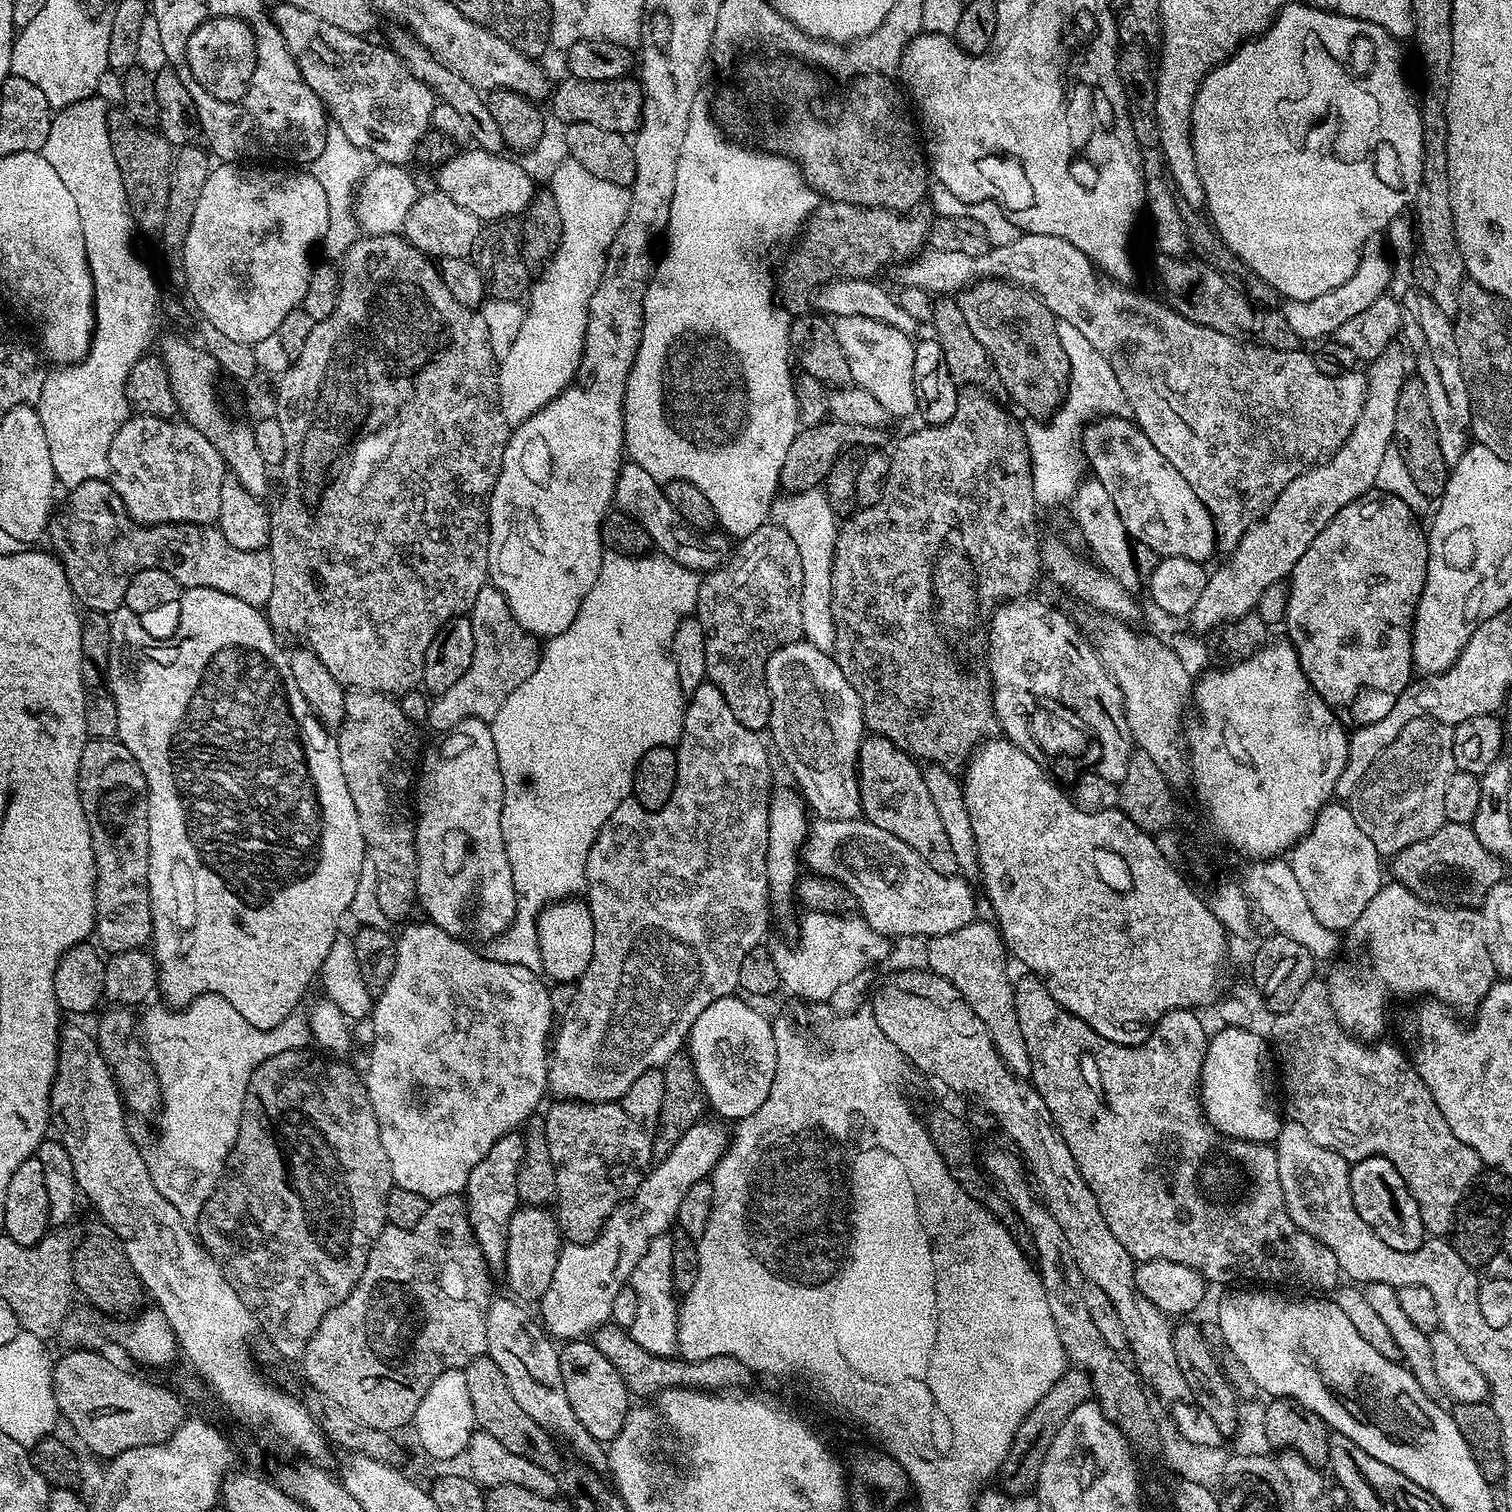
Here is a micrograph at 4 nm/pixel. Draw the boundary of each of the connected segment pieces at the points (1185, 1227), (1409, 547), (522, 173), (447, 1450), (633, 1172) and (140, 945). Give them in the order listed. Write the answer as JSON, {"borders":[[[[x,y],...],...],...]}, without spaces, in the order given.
{"borders":[[[[1024,974],[1021,980],[1015,981],[1014,1010],[1018,1014],[1018,1026],[1022,1030],[1022,1038],[1026,1038],[1026,1054],[1030,1058],[1032,1074],[1030,1083],[1036,1093],[1046,1102],[1046,1110],[1050,1110],[1052,1120],[1066,1142],[1070,1154],[1074,1154],[1074,1162],[1094,1198],[1098,1202],[1098,1210],[1102,1210],[1102,1218],[1106,1218],[1106,1226],[1110,1226],[1110,1234],[1126,1246],[1133,1261],[1169,1260],[1196,1269],[1205,1281],[1216,1284],[1228,1284],[1231,1280],[1261,1280],[1264,1286],[1280,1286],[1289,1284],[1292,1288],[1317,1288],[1317,1293],[1328,1294],[1341,1283],[1342,1273],[1338,1266],[1338,1258],[1334,1258],[1334,1250],[1322,1242],[1318,1242],[1310,1234],[1300,1231],[1290,1214],[1284,1209],[1282,1184],[1278,1182],[1278,1158],[1276,1149],[1271,1143],[1252,1143],[1236,1139],[1221,1139],[1217,1131],[1209,1127],[1201,1111],[1200,1075],[1203,1070],[1203,1059],[1206,1058],[1209,1033],[1204,1033],[1204,1024],[1195,1011],[1187,1008],[1176,1008],[1167,1012],[1147,1033],[1146,1039],[1139,1046],[1115,1044],[1102,1034],[1098,1034],[1082,1018],[1070,1014],[1044,987],[1038,976]]],[[[1369,494],[1360,496],[1354,502],[1342,506],[1334,518],[1320,531],[1318,538],[1306,546],[1306,554],[1298,558],[1294,566],[1290,583],[1288,584],[1288,605],[1283,623],[1288,624],[1288,636],[1293,648],[1300,652],[1300,665],[1306,678],[1312,683],[1312,689],[1317,692],[1333,709],[1348,708],[1350,715],[1356,719],[1357,725],[1378,722],[1378,718],[1386,718],[1390,714],[1390,706],[1398,702],[1398,698],[1408,689],[1414,680],[1412,666],[1412,623],[1416,617],[1416,607],[1422,598],[1422,590],[1428,573],[1428,537],[1425,529],[1420,529],[1417,513],[1412,512],[1410,506],[1399,498],[1385,494]]],[[[477,148],[464,151],[458,156],[449,157],[445,164],[440,165],[435,173],[435,187],[482,222],[500,222],[523,215],[536,192],[529,174],[505,155]]],[[[446,1370],[438,1374],[434,1382],[430,1382],[430,1390],[426,1390],[422,1402],[418,1402],[418,1410],[412,1415],[411,1427],[416,1428],[417,1442],[436,1460],[452,1460],[455,1456],[463,1457],[467,1453],[468,1443],[478,1425],[463,1370]]],[[[651,1068],[622,1098],[601,1104],[562,1100],[546,1112],[546,1142],[550,1142],[550,1158],[556,1167],[554,1215],[568,1244],[589,1244],[596,1239],[609,1214],[621,1200],[629,1200],[648,1175],[654,1164],[652,1143],[663,1097],[664,1073]]],[[[89,738],[78,766],[78,794],[82,798],[82,810],[90,826],[96,863],[95,939],[101,949],[109,948],[107,951],[112,954],[143,949],[152,939],[146,778],[134,754],[130,754],[130,750],[126,750],[119,739]]]]}

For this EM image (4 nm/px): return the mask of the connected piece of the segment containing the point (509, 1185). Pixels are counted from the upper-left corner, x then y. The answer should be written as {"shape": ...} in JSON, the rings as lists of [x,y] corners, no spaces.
{"shape":[[[519,1131],[506,1133],[494,1146],[490,1146],[490,1154],[470,1170],[468,1184],[462,1193],[466,1201],[468,1221],[472,1227],[474,1238],[484,1255],[484,1261],[489,1269],[500,1270],[504,1267],[506,1258],[506,1242],[510,1218],[515,1214],[520,1204],[518,1194],[518,1166],[524,1153],[524,1138]]]}

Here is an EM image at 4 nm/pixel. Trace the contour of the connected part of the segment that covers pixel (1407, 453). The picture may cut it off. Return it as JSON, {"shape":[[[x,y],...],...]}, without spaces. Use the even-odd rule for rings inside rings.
{"shape":[[[1409,375],[1398,394],[1398,406],[1394,414],[1394,443],[1401,451],[1402,459],[1414,478],[1421,494],[1427,498],[1439,498],[1444,495],[1450,466],[1442,456],[1438,442],[1438,430],[1435,428],[1437,413],[1432,412],[1432,400],[1428,397],[1428,388],[1416,377]]]}

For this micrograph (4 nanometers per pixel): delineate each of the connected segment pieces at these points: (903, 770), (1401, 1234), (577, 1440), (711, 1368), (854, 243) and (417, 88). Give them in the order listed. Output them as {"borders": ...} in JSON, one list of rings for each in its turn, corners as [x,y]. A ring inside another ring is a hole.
{"borders":[[[[868,734],[860,744],[858,775],[863,819],[878,826],[878,830],[886,830],[886,834],[894,834],[894,838],[906,842],[906,846],[910,846],[930,870],[938,870],[943,876],[953,875],[957,871],[956,859],[950,838],[946,838],[946,829],[939,822],[920,824],[923,820],[931,821],[936,814],[921,765],[885,736]]],[[[1371,1156],[1355,1161],[1348,1169],[1350,1178],[1350,1198],[1354,1210],[1374,1230],[1386,1246],[1395,1252],[1413,1252],[1418,1250],[1426,1239],[1422,1214],[1418,1210],[1418,1202],[1410,1194],[1402,1174],[1390,1162],[1381,1156]]],[[[512,1298],[507,1299],[493,1299],[488,1308],[486,1354],[491,1360],[498,1362],[498,1370],[502,1370],[507,1384],[510,1385],[510,1394],[514,1394],[518,1406],[522,1406],[522,1410],[526,1410],[526,1414],[530,1414],[530,1418],[534,1418],[538,1426],[552,1433],[553,1437],[561,1441],[564,1439],[580,1455],[579,1459],[583,1463],[589,1466],[600,1463],[603,1465],[606,1460],[605,1445],[586,1434],[586,1426],[578,1422],[574,1406],[570,1406],[570,1398],[566,1398],[566,1386],[562,1386],[560,1348],[537,1321],[537,1325],[532,1321],[532,1316],[524,1309],[527,1307],[523,1303]]],[[[609,1322],[599,1325],[591,1335],[595,1348],[601,1350],[610,1362],[622,1374],[624,1384],[633,1397],[655,1398],[661,1392],[669,1392],[672,1388],[695,1388],[701,1392],[727,1393],[729,1390],[740,1390],[750,1377],[750,1370],[738,1358],[719,1356],[705,1360],[685,1360],[670,1356],[655,1356],[650,1350],[642,1350],[638,1342],[634,1342],[631,1331]]],[[[824,200],[809,216],[807,224],[802,229],[802,235],[795,241],[796,249],[785,258],[780,272],[778,268],[775,273],[774,288],[778,293],[780,307],[793,317],[803,316],[810,308],[810,293],[820,285],[828,283],[829,280],[872,278],[877,275],[875,272],[887,260],[892,260],[895,256],[900,259],[900,262],[915,257],[925,247],[930,223],[930,216],[920,211],[913,210],[907,214],[901,214],[892,212],[888,208],[867,208],[837,200]]],[[[280,2],[280,5],[276,8],[276,12],[274,8],[274,19],[277,26],[280,28],[280,33],[286,42],[286,46],[290,50],[290,54],[298,62],[300,72],[304,76],[304,80],[310,86],[310,90],[314,90],[314,94],[318,94],[320,96],[320,100],[324,104],[329,117],[334,121],[335,127],[340,128],[342,130],[342,134],[346,134],[346,138],[354,145],[355,148],[359,148],[360,151],[365,154],[371,153],[373,157],[376,155],[375,159],[377,161],[386,164],[398,164],[401,166],[407,165],[409,163],[407,160],[409,159],[411,161],[415,157],[416,140],[420,139],[425,132],[429,131],[432,123],[434,97],[431,90],[429,90],[429,88],[422,82],[418,82],[418,78],[414,78],[410,74],[408,67],[402,63],[399,56],[392,51],[391,47],[384,46],[384,48],[379,48],[378,45],[371,44],[371,42],[368,41],[368,38],[350,34],[346,30],[342,30],[330,22],[322,22],[318,18],[314,18],[314,14],[298,10],[298,6],[290,6],[287,2]]]]}

